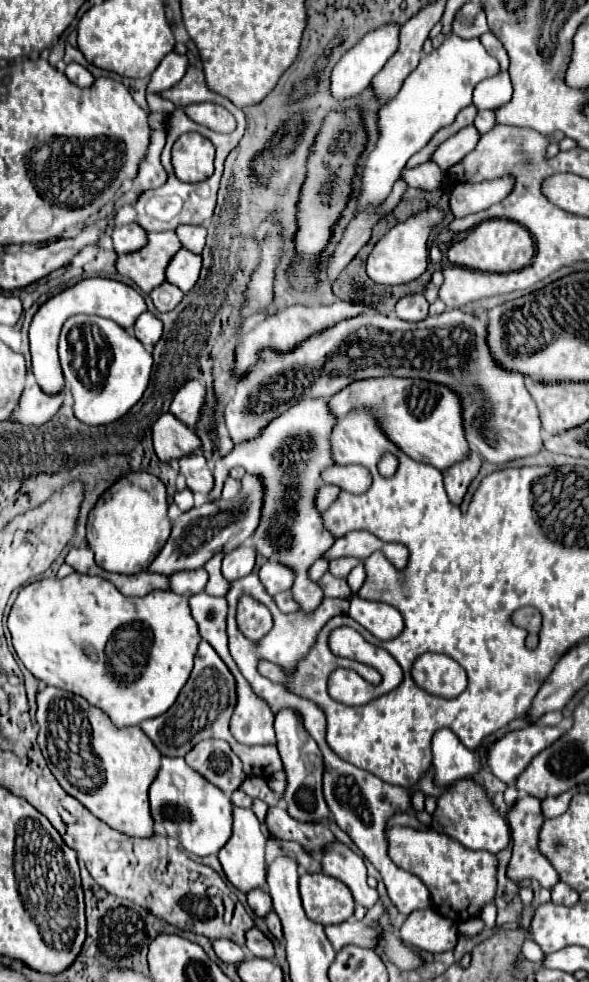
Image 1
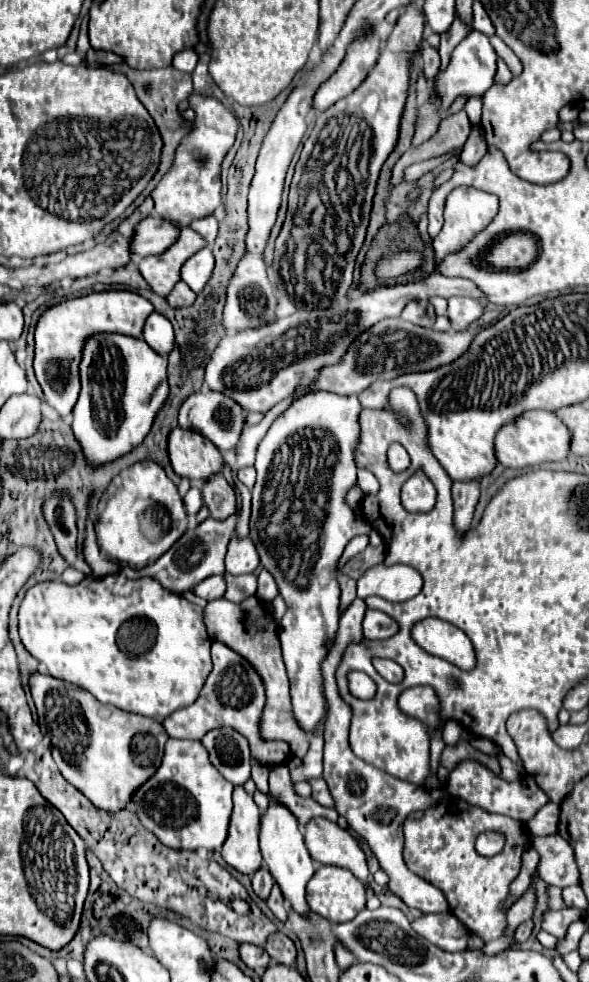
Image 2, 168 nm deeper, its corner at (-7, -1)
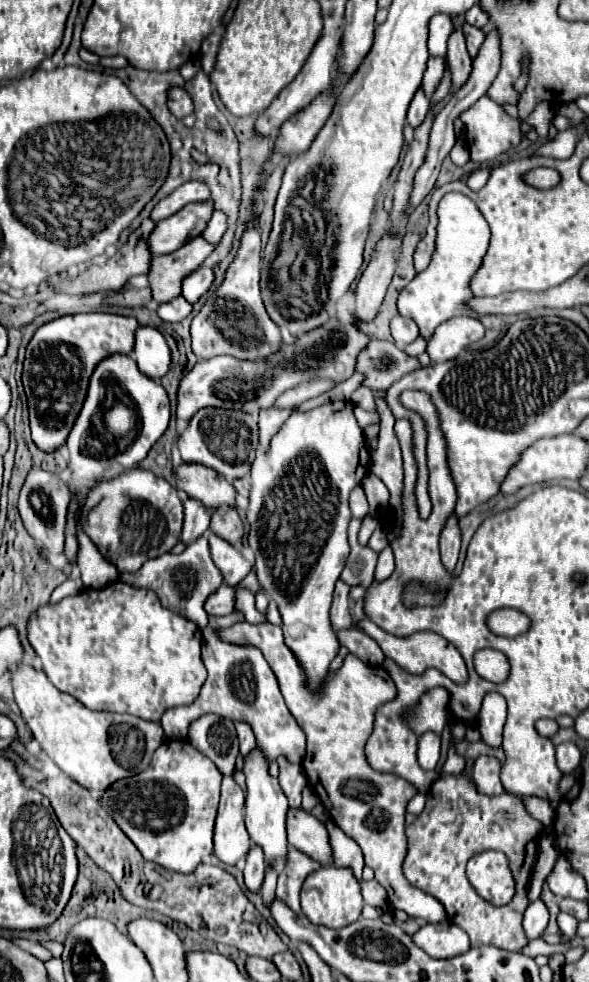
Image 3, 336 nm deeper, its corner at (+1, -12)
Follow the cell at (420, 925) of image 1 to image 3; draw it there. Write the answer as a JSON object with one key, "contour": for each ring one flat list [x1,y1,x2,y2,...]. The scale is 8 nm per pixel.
{"contour":[[447,920,439,924,425,924,417,934,413,934,413,940,431,958,459,956,467,952,467,948,471,948,467,932]]}

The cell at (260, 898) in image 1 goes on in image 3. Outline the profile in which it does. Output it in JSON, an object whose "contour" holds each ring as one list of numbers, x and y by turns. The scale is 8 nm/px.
{"contour":[[253,844,251,850,245,856,243,862,243,874,245,874,245,884,249,890,257,892,263,884,263,876,265,876,265,858,263,858,263,850]]}

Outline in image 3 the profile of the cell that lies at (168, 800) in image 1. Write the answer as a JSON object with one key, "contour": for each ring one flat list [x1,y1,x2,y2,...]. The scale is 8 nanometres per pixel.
{"contour":[[165,740,153,754,151,764,141,774,117,780,101,794,101,806,125,832,125,836,139,848,145,860,161,864,167,870,189,874,205,856,213,852,213,824,219,804,221,772,207,756,191,746,189,740]]}

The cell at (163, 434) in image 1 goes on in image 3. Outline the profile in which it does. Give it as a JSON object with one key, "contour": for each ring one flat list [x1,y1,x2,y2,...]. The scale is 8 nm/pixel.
{"contour":[[181,464,175,468,177,474,177,486,185,490,191,498,199,500,205,508,217,510,217,508,235,508,235,488,217,472,211,472,211,468,203,468,201,464]]}

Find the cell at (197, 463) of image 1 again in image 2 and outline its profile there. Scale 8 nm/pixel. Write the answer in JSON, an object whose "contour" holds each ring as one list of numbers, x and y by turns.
{"contour":[[221,473,209,477,203,483,201,495,205,505,211,511,211,517,223,519,223,517,229,517,231,513,237,513,237,495]]}

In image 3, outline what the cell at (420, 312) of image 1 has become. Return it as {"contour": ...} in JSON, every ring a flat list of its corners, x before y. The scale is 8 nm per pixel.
{"contour":[[395,316,391,320,391,336,395,340,397,346,405,346,405,344,411,344,417,336,419,336,419,328,415,328,415,322,413,320,403,320,403,316]]}

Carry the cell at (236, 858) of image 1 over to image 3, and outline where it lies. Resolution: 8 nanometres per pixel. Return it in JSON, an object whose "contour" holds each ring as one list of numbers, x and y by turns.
{"contour":[[223,776,221,802,215,820,215,854,225,864,239,864,251,848,243,822,245,792,231,776]]}

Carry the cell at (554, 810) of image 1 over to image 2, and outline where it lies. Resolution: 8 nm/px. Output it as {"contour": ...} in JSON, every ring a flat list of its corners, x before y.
{"contour":[[547,803,545,807,539,809,539,813,527,823,531,835,551,835,557,831,557,821,559,821,559,805]]}

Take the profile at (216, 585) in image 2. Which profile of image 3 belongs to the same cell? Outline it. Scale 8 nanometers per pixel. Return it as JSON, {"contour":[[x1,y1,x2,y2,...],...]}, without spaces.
{"contour":[[223,584,211,600,207,600,207,614,209,616,227,616,235,612,235,588]]}

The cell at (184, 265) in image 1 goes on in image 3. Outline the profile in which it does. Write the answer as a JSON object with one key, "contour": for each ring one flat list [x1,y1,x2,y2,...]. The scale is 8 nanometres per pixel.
{"contour":[[201,266,201,268,197,268,195,272,191,272,191,274,183,280,183,292,181,292,181,294,185,296,185,300,189,300,191,304,195,304,195,302,211,288,213,280,215,280,213,268]]}

